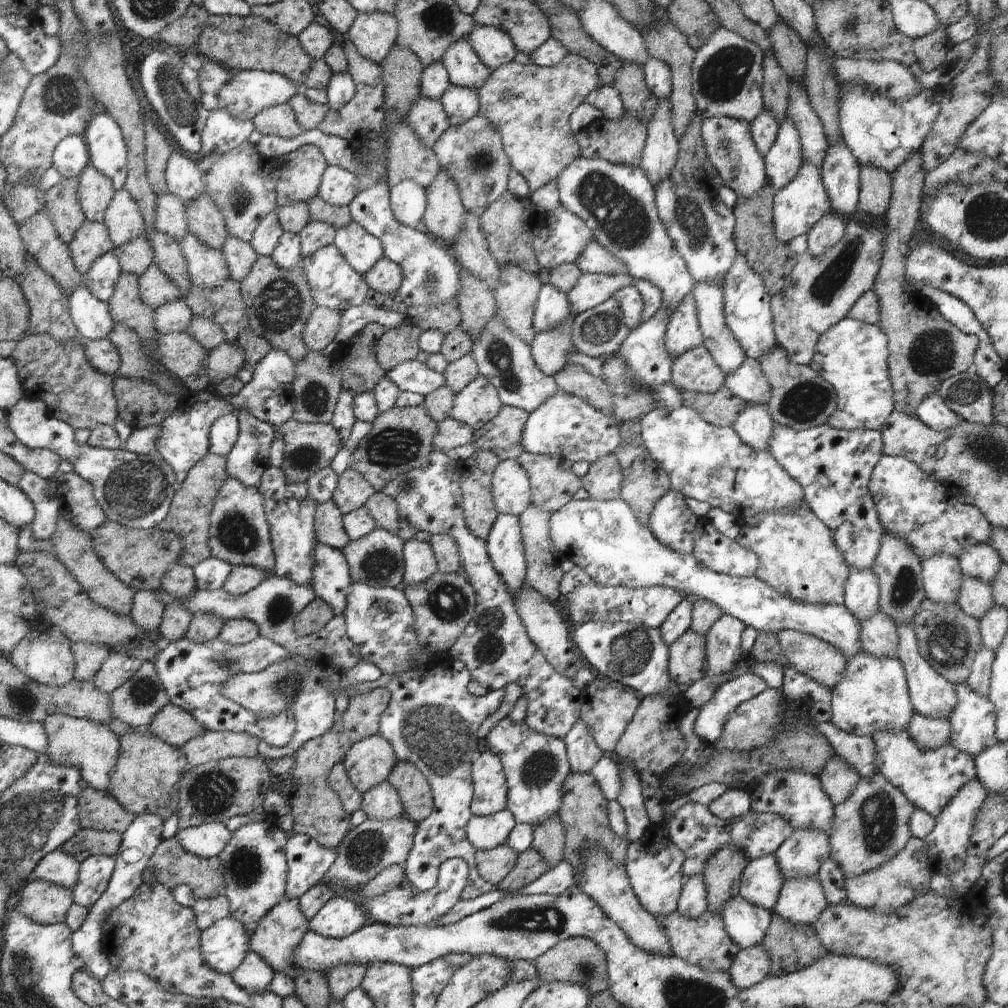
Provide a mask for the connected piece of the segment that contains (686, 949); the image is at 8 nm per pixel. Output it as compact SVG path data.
M676 910L671 915L662 917L658 922L665 930L676 957L680 957L709 973L728 971L732 966L732 961L740 952L739 946L728 936L723 925L723 918L708 910L697 919L686 918Z

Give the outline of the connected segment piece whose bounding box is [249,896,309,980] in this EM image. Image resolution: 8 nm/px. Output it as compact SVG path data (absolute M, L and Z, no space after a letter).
M284 897L276 906L273 906L267 915L264 915L264 918L259 920L255 931L250 937L250 950L254 951L260 958L264 959L264 962L268 963L268 966L272 967L272 970L276 973L285 974L287 977L290 977L294 980L294 977L298 977L302 972L308 972L302 970L295 965L295 952L297 946L300 944L302 937L305 935L305 932L309 930L309 920L302 914L299 905L299 899L289 899Z

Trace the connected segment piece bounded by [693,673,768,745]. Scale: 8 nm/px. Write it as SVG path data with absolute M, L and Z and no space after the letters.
M744 673L722 683L709 701L701 706L693 728L694 734L711 745L720 738L728 715L741 703L768 688L766 681L754 673Z

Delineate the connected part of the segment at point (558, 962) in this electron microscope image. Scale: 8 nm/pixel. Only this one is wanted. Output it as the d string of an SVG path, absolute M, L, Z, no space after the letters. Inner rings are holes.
M572 937L557 942L550 950L536 958L534 963L537 976L542 983L558 981L579 984L589 991L592 997L609 990L606 955L595 942L587 937Z

